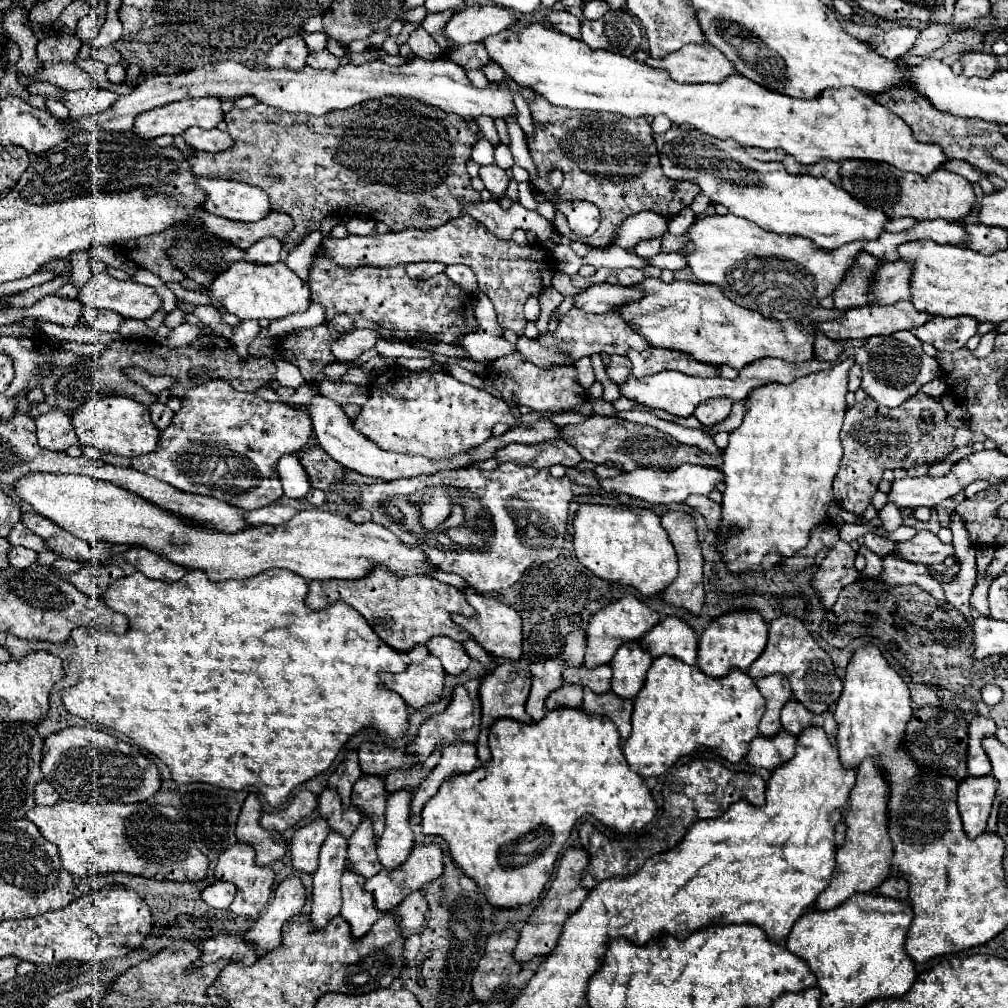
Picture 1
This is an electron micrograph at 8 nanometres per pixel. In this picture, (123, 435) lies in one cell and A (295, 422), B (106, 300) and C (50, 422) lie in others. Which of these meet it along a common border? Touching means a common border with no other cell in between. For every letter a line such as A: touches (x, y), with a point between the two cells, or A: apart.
A: touches (150, 451)
B: apart
C: touches (74, 429)

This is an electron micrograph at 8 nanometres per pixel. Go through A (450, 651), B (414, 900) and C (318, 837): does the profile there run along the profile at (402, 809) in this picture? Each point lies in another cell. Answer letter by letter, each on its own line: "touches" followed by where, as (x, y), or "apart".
A: apart
B: apart
C: apart

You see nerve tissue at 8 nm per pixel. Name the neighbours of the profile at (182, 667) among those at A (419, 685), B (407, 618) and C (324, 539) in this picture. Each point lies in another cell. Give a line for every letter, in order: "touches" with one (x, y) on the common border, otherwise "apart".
A: touches (388, 687)
B: touches (356, 610)
C: touches (249, 577)

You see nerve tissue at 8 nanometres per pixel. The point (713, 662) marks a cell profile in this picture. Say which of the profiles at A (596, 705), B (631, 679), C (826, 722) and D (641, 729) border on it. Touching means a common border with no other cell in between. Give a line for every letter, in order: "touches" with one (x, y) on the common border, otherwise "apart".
A: apart
B: apart
C: apart
D: touches (719, 676)

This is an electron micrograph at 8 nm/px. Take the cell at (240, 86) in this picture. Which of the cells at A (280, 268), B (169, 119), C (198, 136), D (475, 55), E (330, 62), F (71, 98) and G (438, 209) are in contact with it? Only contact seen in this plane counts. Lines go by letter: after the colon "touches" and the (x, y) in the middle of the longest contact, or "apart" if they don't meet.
A: apart
B: touches (174, 101)
C: apart
D: touches (454, 62)
E: touches (322, 69)
F: touches (97, 112)
G: touches (362, 103)

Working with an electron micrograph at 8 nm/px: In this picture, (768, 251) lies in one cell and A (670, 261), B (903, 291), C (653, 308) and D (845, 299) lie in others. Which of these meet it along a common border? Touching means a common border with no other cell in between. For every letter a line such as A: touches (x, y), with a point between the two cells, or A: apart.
A: touches (683, 257)
B: touches (890, 262)
C: touches (742, 305)
D: touches (853, 262)

